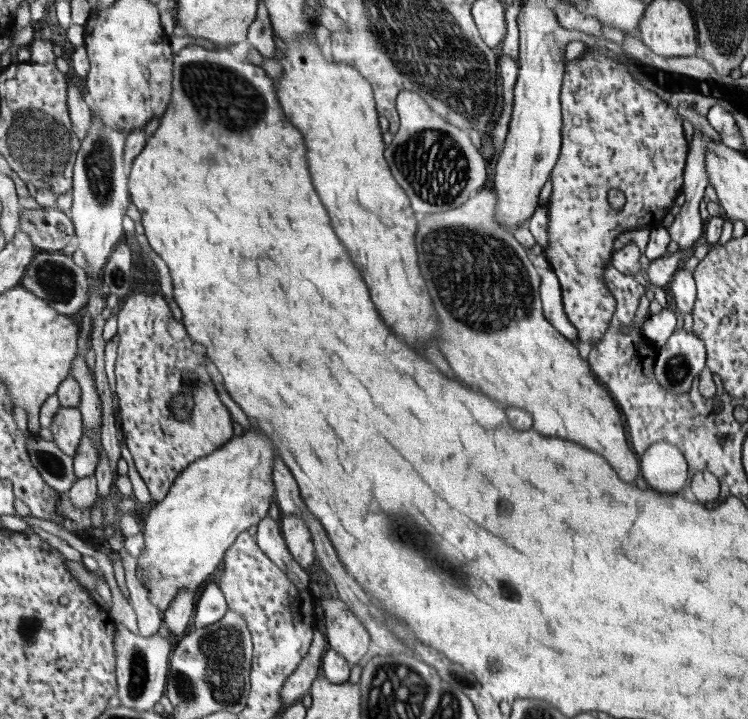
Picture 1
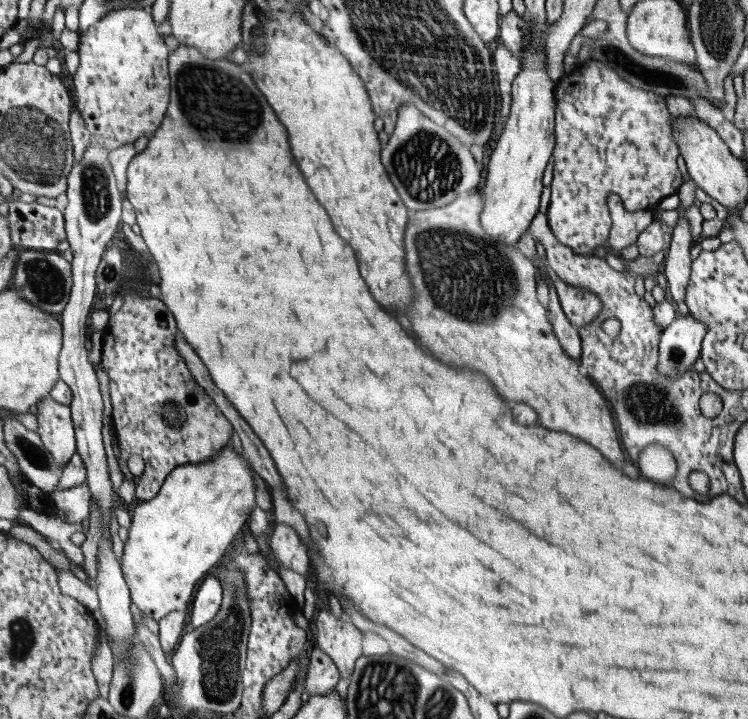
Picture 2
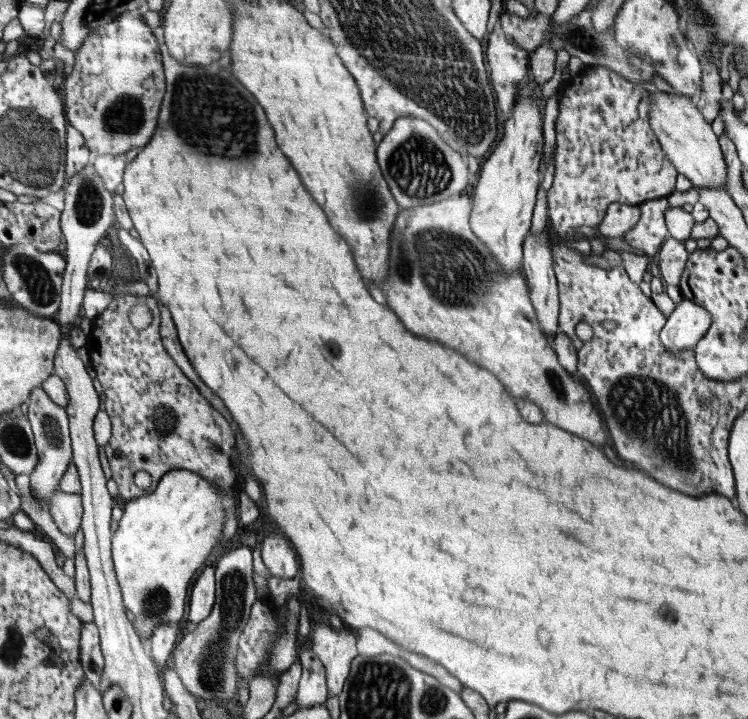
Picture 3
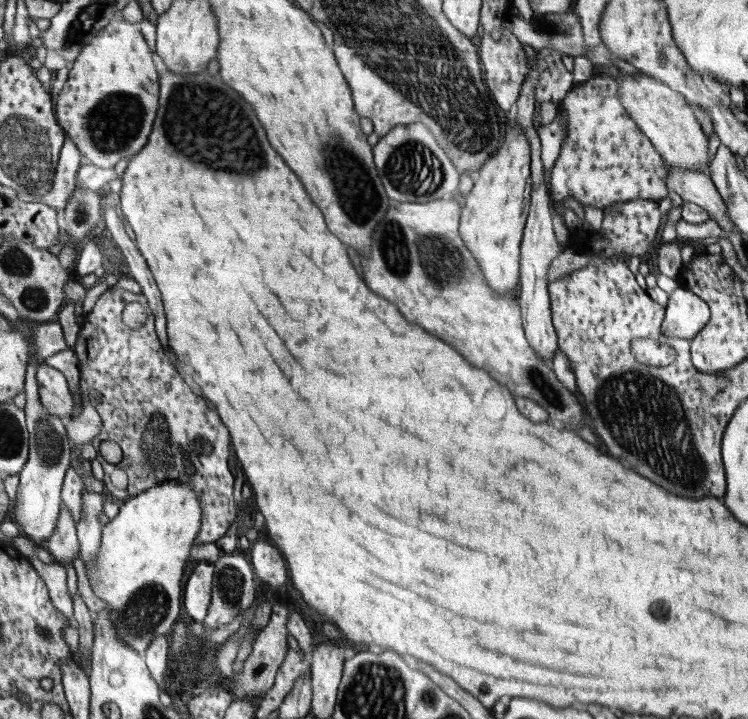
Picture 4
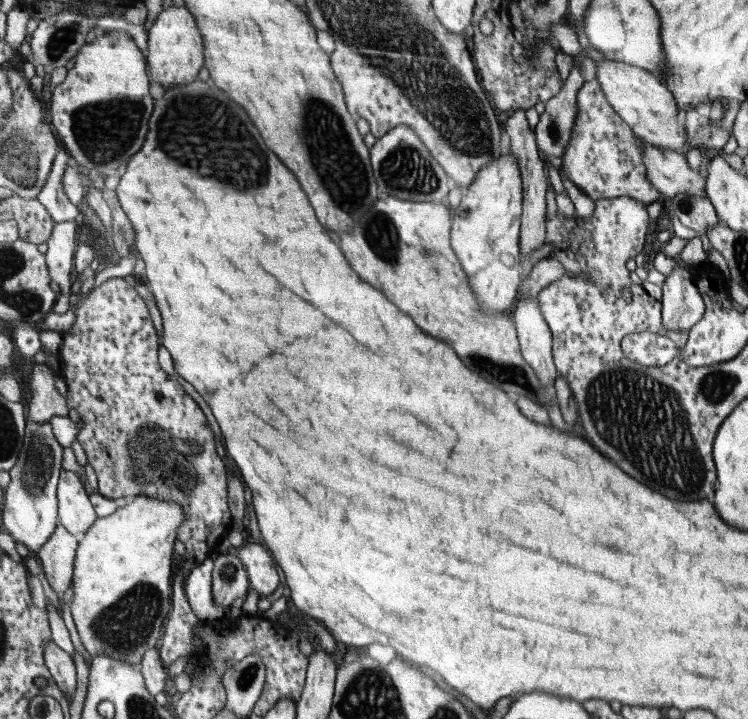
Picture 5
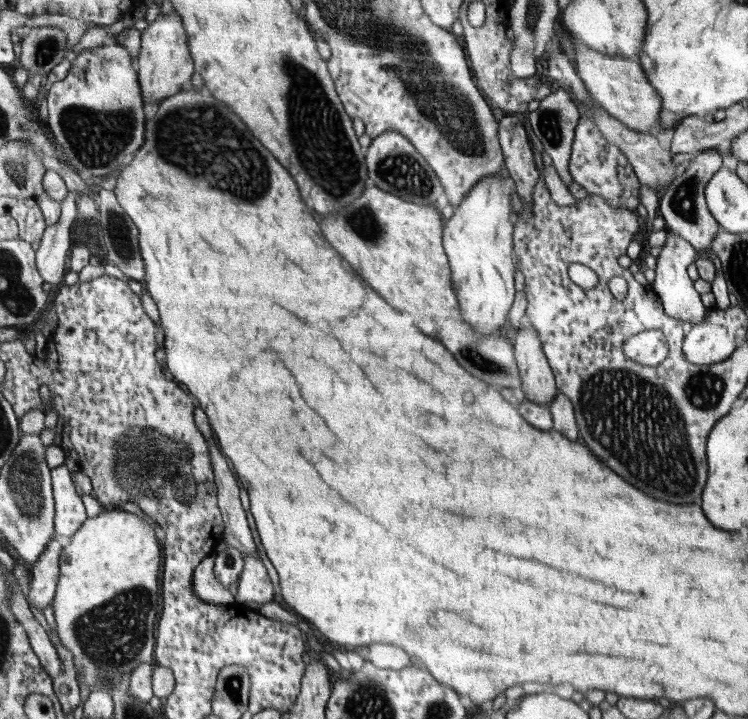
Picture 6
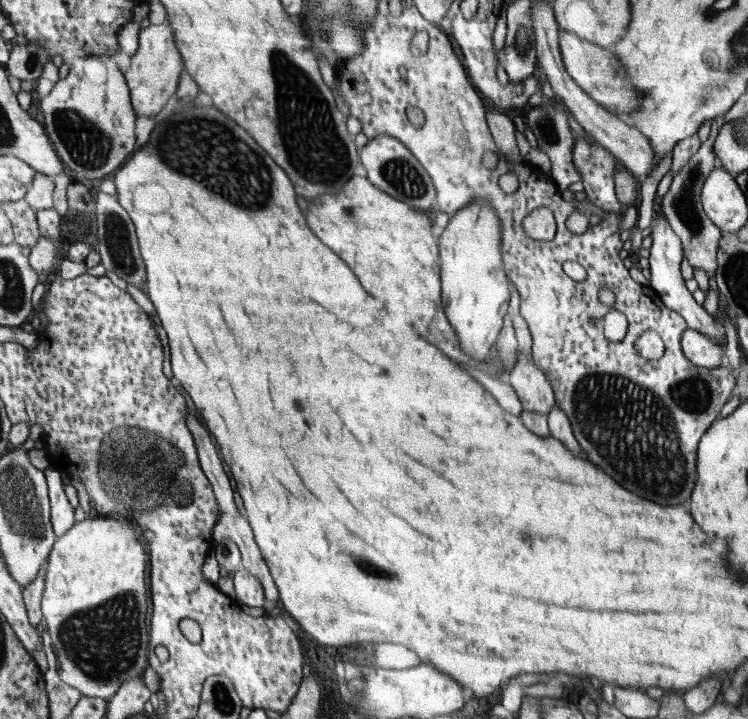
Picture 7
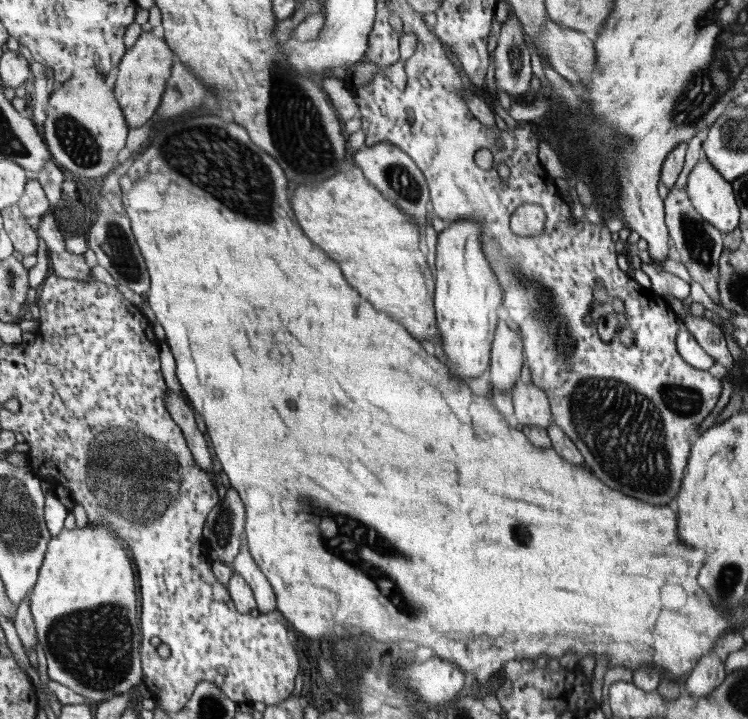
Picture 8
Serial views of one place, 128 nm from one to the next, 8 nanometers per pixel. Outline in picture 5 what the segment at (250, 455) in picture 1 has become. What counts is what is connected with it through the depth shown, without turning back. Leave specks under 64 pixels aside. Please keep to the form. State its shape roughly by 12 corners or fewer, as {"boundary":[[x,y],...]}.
{"boundary":[[178,502],[99,517],[68,603],[90,656],[138,665],[172,596]]}

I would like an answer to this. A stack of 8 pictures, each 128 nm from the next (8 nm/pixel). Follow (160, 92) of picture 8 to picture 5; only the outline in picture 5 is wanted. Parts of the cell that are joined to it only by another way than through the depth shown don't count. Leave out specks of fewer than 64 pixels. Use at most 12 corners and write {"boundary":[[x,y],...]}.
{"boundary":[[172,5],[148,28],[150,74],[165,90],[194,82],[205,37]]}

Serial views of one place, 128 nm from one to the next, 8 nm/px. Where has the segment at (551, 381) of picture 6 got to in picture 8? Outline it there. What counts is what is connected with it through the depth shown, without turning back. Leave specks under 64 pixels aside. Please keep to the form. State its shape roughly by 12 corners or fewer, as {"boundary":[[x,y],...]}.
{"boundary":[[519,376],[511,390],[523,426],[547,428],[549,397]]}

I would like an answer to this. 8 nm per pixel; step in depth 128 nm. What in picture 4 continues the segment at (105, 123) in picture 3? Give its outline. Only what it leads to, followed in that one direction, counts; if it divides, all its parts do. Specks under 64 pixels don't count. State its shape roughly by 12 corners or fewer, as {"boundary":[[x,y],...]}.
{"boundary":[[117,15],[56,98],[84,163],[148,142],[158,72]]}

